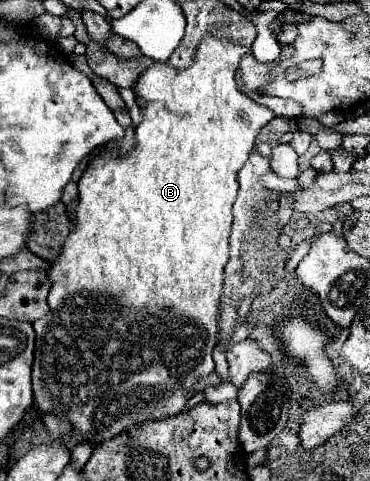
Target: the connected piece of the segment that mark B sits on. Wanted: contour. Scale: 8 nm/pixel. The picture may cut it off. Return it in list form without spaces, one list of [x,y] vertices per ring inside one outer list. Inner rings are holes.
[[[210,34],[200,42],[190,68],[176,70],[160,62],[148,68],[140,76],[134,88],[136,96],[148,102],[146,106],[142,106],[144,118],[136,126],[136,148],[128,156],[104,154],[100,158],[94,158],[78,182],[80,196],[78,196],[78,208],[76,208],[76,228],[66,238],[62,246],[62,254],[58,256],[58,260],[48,272],[48,278],[52,282],[52,288],[48,292],[50,312],[32,324],[36,330],[32,392],[34,392],[34,404],[42,416],[48,416],[48,414],[54,414],[58,418],[66,416],[66,420],[82,434],[84,442],[90,442],[92,446],[100,446],[104,440],[110,440],[136,424],[142,424],[148,420],[170,418],[182,412],[186,402],[194,396],[194,384],[200,378],[214,372],[212,350],[218,336],[218,300],[222,296],[224,266],[228,262],[232,204],[238,194],[236,174],[240,166],[246,162],[246,158],[250,156],[258,130],[276,116],[272,110],[254,102],[252,98],[248,98],[236,88],[234,76],[238,70],[238,62],[248,52],[250,48],[242,48],[238,44],[232,44],[230,40],[216,38],[214,34]]]

